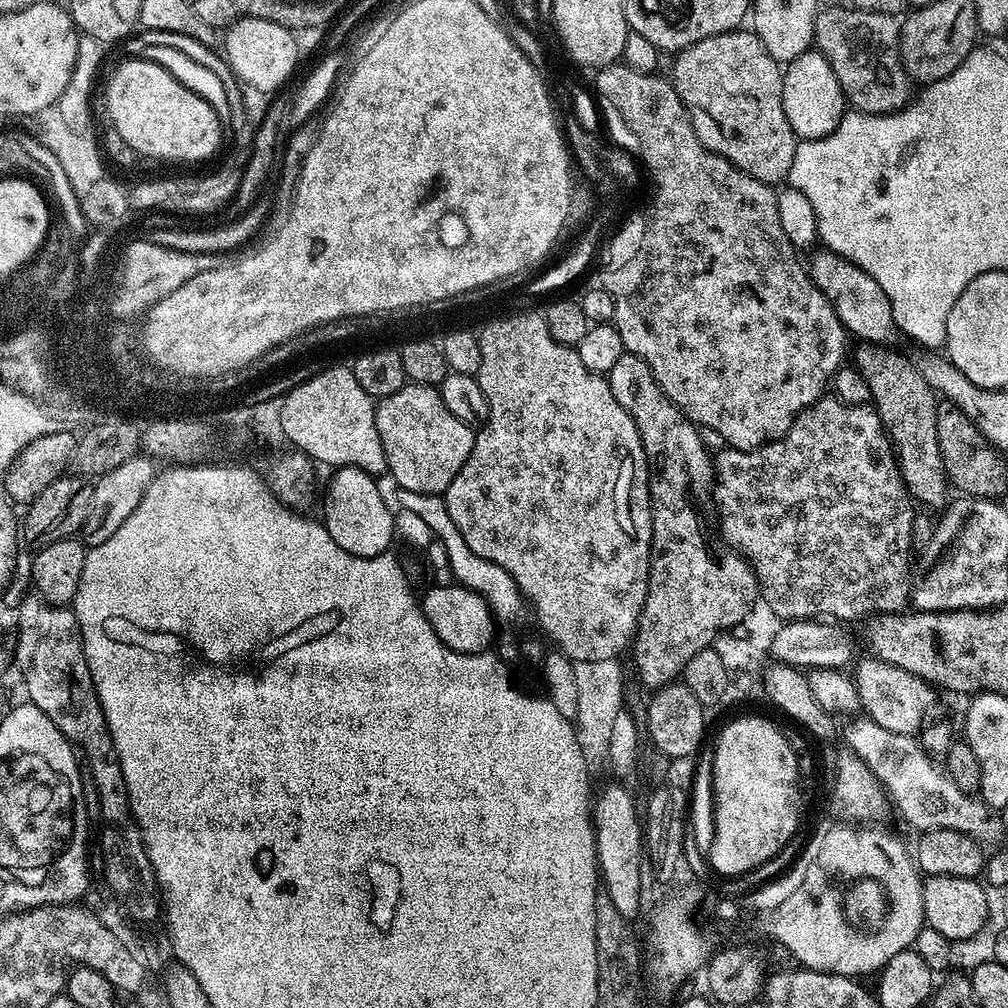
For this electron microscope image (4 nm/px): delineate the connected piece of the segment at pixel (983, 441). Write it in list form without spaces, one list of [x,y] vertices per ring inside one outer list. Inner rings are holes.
[[[941,399],[937,403],[936,425],[938,426],[938,446],[949,485],[953,489],[961,488],[959,491],[965,496],[991,497],[992,491],[999,486],[1000,479],[1006,473],[1006,467],[996,463],[1001,453],[988,443],[987,438],[974,426],[974,422],[970,422],[970,418],[966,418],[966,414],[962,414],[962,410],[954,406],[954,402]]]

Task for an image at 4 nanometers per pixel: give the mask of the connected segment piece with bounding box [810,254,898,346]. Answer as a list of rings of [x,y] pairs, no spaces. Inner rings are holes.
[[[835,254],[811,265],[810,275],[813,282],[826,294],[826,298],[834,306],[838,318],[844,324],[844,329],[857,341],[881,346],[891,345],[892,339],[898,336],[898,329],[894,322],[894,310],[890,310],[890,298],[886,298],[886,290],[866,274],[858,265],[843,260]]]

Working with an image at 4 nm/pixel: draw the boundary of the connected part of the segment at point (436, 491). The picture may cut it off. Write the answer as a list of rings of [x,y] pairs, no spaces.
[[[406,382],[402,390],[389,396],[379,397],[376,405],[376,425],[378,438],[382,438],[382,450],[388,463],[387,475],[396,479],[396,488],[414,490],[414,494],[441,495],[454,482],[458,470],[466,466],[466,458],[470,458],[470,450],[476,441],[476,432],[466,422],[454,418],[450,410],[440,400],[439,387],[430,384],[413,384]]]

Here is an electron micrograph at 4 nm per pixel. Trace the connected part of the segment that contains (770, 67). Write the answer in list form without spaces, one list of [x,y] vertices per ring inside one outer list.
[[[733,30],[702,38],[702,42],[694,42],[688,48],[680,49],[673,60],[676,61],[673,62],[670,73],[672,86],[676,89],[678,98],[682,98],[700,141],[714,154],[726,158],[764,184],[776,186],[779,185],[779,180],[787,181],[790,166],[794,166],[798,137],[782,106],[784,73],[781,65],[770,58],[766,46],[762,46],[755,32]]]

